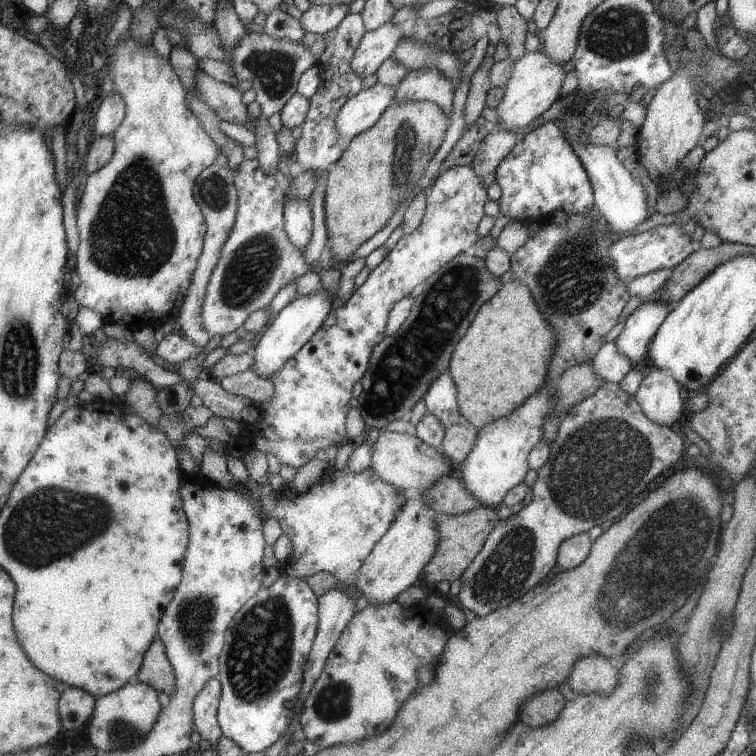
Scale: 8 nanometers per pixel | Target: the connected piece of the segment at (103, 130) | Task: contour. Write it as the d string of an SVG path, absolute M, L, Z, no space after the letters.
M114 90L105 98L95 115L94 132L97 137L112 136L124 122L126 105L123 98Z

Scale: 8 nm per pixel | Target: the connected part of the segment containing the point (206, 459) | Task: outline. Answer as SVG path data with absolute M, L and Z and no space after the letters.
M205 449L198 468L199 476L222 490L238 491L241 495L247 495L248 490L239 483L226 468L226 452L213 452Z

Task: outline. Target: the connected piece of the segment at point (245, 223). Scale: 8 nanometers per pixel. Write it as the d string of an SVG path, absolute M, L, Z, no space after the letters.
M244 159L234 170L234 186L236 189L236 216L228 238L220 249L220 256L209 276L203 303L200 307L200 328L207 332L209 338L224 337L241 327L244 320L253 310L268 305L276 293L292 280L307 272L315 270L307 266L307 259L303 258L303 249L290 246L284 234L284 197L277 186L274 175L265 173L255 159Z

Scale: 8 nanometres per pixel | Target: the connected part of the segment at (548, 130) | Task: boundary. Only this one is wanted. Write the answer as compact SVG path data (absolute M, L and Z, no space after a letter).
M545 122L531 130L526 136L509 150L509 153L499 162L494 173L494 180L501 188L498 200L499 214L523 224L547 221L554 211L563 211L567 217L584 216L591 212L594 204L592 186L587 172L572 146L563 136L555 122Z

